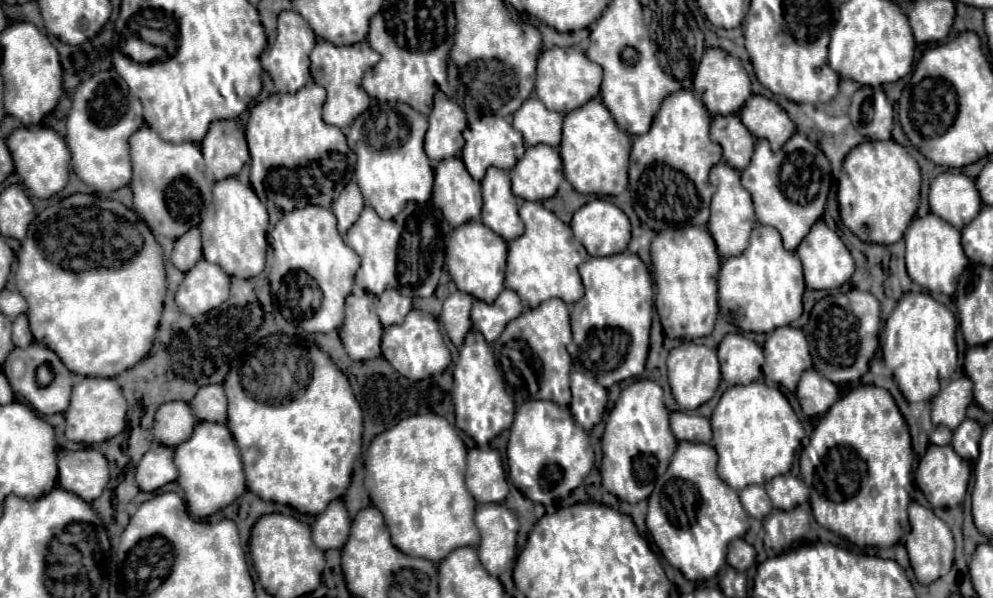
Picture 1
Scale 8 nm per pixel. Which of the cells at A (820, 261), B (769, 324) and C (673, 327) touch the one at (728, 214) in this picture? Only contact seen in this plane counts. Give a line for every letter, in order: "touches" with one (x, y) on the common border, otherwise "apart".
A: apart
B: touches (745, 248)
C: touches (713, 241)

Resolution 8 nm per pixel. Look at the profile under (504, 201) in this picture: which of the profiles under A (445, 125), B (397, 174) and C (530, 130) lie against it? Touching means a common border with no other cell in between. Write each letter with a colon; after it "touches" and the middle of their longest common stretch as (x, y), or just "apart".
A: apart
B: apart
C: apart

